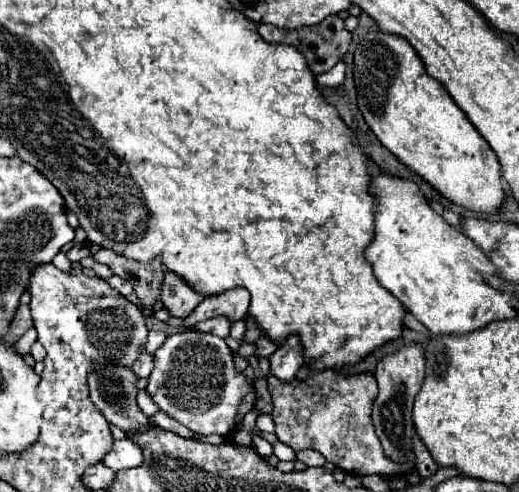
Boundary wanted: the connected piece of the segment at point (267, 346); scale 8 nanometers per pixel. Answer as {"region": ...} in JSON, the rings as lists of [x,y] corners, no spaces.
{"region":[[[261,335],[261,337],[259,337],[259,341],[257,341],[257,355],[269,357],[275,349],[277,349],[277,343],[273,343],[267,335]]]}

